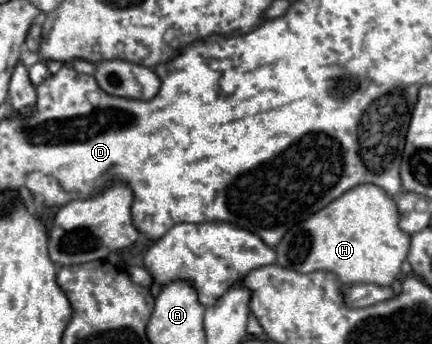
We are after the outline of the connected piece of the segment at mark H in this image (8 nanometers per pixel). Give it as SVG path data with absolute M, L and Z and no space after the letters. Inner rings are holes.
M362 183L292 227L274 251L282 267L298 273L332 271L344 285L392 285L410 249L410 235L398 227L398 221L400 213L394 199L380 187Z

